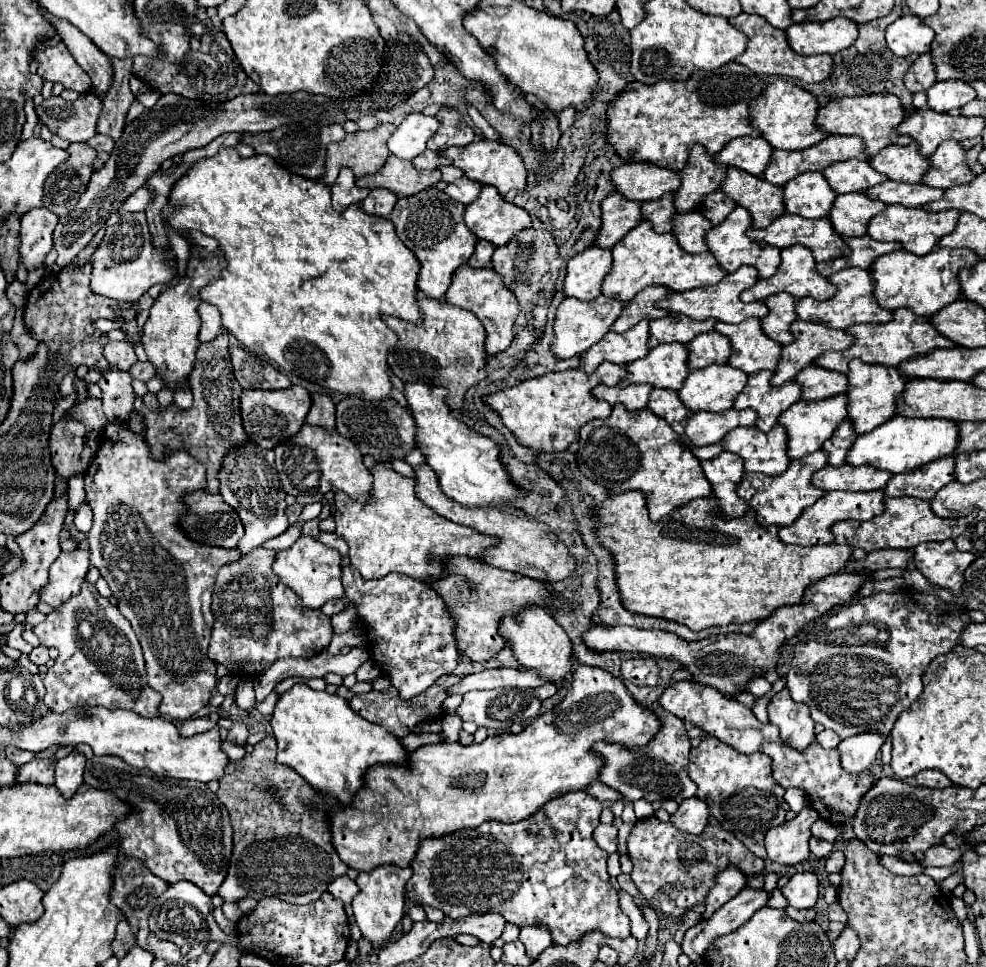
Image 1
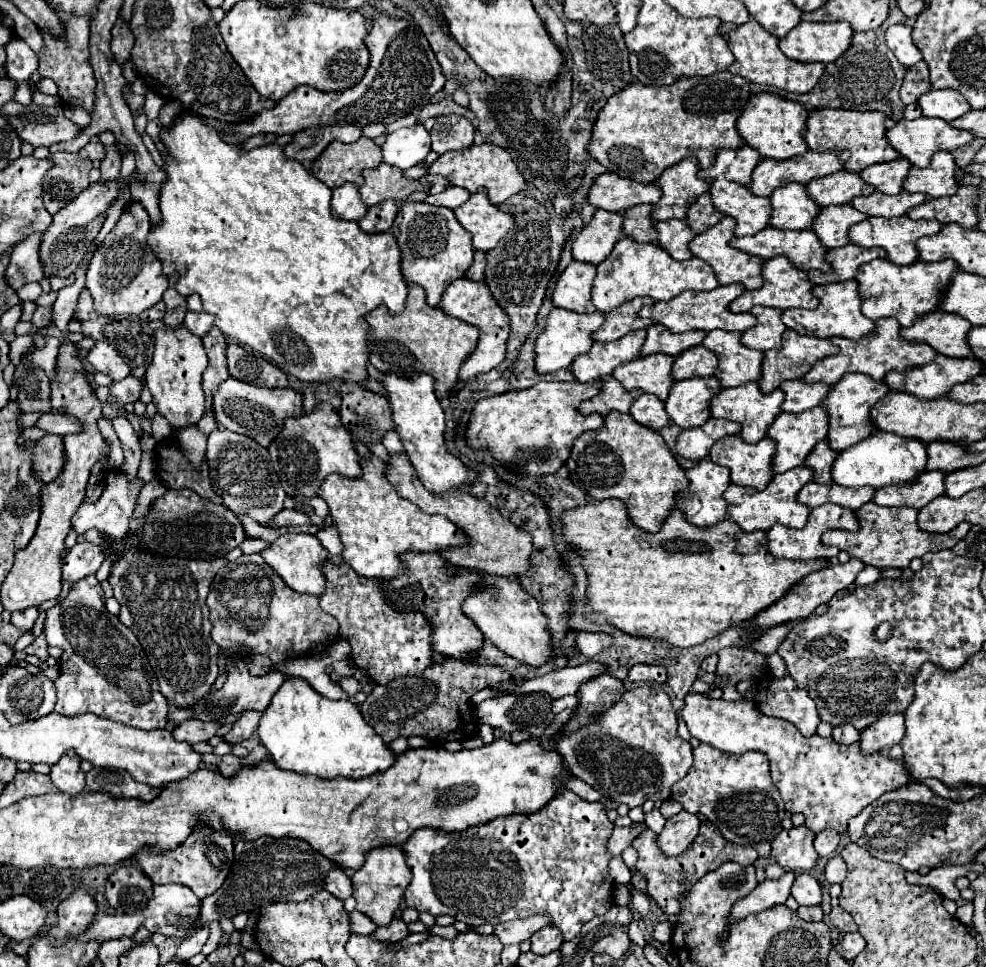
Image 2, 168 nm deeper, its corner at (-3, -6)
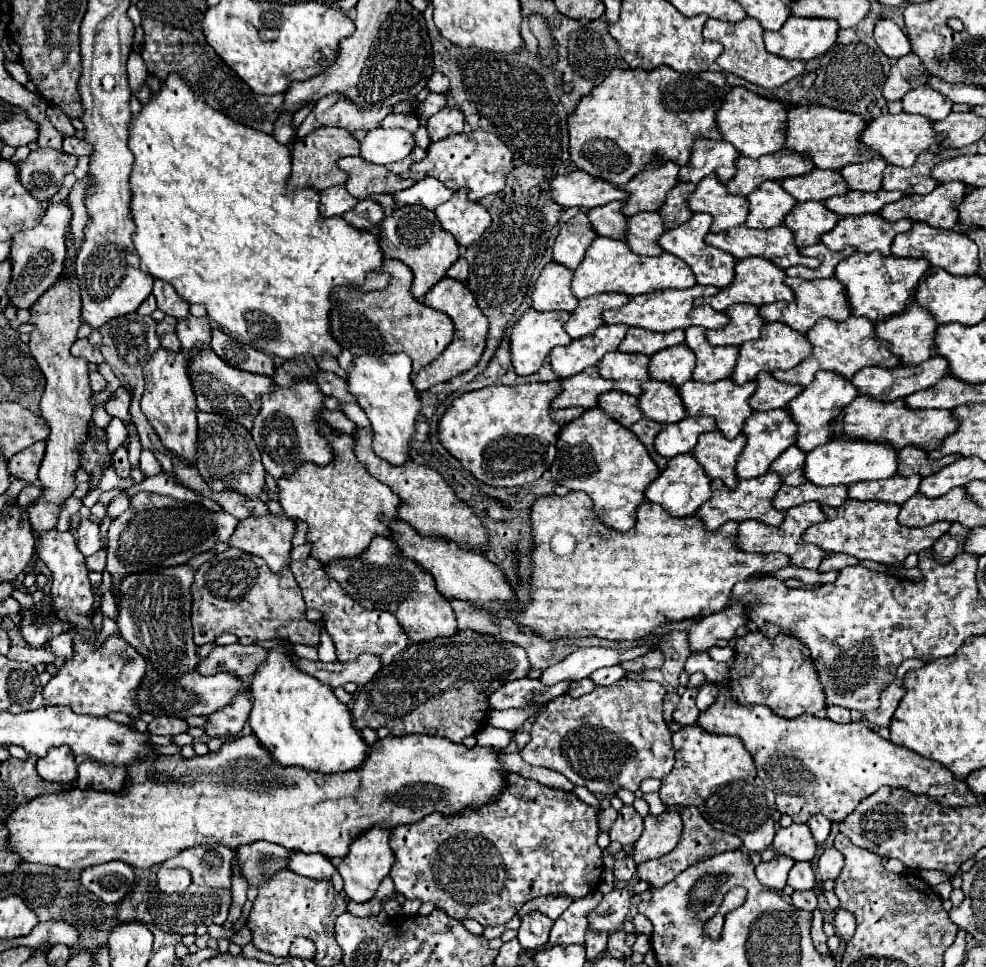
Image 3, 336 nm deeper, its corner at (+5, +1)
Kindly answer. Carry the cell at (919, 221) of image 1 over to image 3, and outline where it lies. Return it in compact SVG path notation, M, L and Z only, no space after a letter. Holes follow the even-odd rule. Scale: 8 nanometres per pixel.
M881 214L843 216L831 232L821 236L821 242L835 252L845 246L853 246L865 254L879 250L883 256L889 256L893 238L899 232L907 232L911 226L913 226L911 218L889 222L883 220Z

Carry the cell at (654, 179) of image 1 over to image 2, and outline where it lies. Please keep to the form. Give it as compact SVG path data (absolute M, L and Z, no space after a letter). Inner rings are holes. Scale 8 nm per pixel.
M613 173L599 175L587 193L589 205L613 213L623 213L625 209L639 203L653 205L659 199L661 199L661 191L655 187L655 183L641 185L631 179L621 179Z

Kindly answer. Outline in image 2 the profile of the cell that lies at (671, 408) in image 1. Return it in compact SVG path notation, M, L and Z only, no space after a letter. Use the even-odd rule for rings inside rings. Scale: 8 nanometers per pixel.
M651 395L637 397L633 401L629 413L637 423L641 423L641 425L645 425L649 429L655 429L655 431L659 431L659 429L663 429L665 425L671 423L669 415L665 413L663 403L657 397L651 397Z

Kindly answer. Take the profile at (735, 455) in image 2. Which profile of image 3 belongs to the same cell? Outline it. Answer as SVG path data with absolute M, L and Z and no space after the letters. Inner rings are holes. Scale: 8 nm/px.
M711 430L699 436L699 442L691 454L701 466L705 466L709 478L721 478L723 484L733 490L739 480L735 474L735 464L745 444L747 438L743 434L739 434L735 440L727 440L719 430Z

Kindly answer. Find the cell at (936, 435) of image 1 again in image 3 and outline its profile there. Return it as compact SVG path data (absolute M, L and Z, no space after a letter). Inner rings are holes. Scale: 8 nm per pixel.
M831 440L811 452L807 452L805 460L805 476L809 482L817 486L829 486L829 484L855 484L861 480L881 480L891 478L897 472L897 450L889 450L889 446L873 446L873 442L853 442L853 440Z

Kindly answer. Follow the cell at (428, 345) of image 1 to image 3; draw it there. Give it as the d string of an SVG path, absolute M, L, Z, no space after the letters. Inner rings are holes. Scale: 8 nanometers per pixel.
M385 260L383 270L391 274L391 284L387 290L357 292L357 290L337 290L333 296L335 306L331 310L331 332L335 340L355 356L381 356L405 352L413 360L413 372L431 364L439 354L451 344L455 334L453 320L429 306L417 302L411 294L413 274L411 268L399 260Z

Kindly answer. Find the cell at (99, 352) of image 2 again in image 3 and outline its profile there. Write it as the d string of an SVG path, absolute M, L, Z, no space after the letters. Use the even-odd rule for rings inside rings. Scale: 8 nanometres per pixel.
M77 340L77 342L71 346L71 354L73 354L73 356L81 356L81 358L85 358L87 362L93 362L93 364L105 362L105 358L101 356L99 348L93 346L93 344L89 344L87 340Z

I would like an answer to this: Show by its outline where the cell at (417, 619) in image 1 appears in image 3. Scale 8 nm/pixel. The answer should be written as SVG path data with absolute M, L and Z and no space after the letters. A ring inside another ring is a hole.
M313 556L305 560L291 562L291 572L295 574L295 580L303 592L303 600L307 608L319 610L325 620L325 630L335 642L337 658L339 662L351 662L353 658L359 658L361 654L377 654L381 658L381 666L389 666L395 656L407 650L407 634L397 622L397 618L389 612L381 610L365 610L359 602L355 602L345 590L341 590L341 584L325 574L325 564Z

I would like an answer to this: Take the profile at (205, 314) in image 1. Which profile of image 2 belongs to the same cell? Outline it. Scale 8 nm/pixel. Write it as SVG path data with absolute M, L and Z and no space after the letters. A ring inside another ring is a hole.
M187 311L187 315L185 315L185 327L193 335L197 335L197 337L205 337L205 333L209 333L209 329L213 327L213 317L209 317L209 313Z

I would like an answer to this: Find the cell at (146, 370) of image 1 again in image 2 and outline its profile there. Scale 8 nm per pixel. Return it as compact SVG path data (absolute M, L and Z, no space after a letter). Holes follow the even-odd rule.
M125 377L121 381L113 381L109 385L109 403L121 403L121 405L127 405L127 403L135 403L141 395L141 389L143 389L143 381L137 381L135 377Z

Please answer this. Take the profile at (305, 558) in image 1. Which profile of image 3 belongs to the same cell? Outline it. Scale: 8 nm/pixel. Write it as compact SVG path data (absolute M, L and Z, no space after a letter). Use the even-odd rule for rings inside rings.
M283 514L245 518L239 522L229 544L249 554L261 556L273 572L281 572L291 562L295 522Z

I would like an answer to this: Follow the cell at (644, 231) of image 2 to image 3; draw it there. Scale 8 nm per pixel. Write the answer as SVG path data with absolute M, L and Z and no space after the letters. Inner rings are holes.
M609 202L589 210L589 220L599 236L625 240L627 216L623 214L623 202Z

